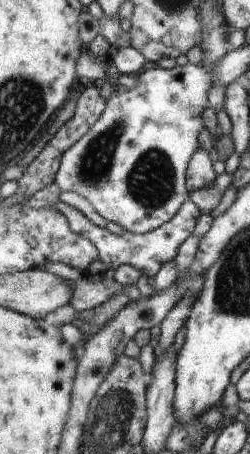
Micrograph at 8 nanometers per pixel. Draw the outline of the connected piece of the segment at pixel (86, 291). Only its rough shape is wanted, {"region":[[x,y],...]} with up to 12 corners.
{"region":[[60,262],[39,269],[74,282],[70,304],[79,317],[115,293],[141,299],[136,285],[88,281],[77,269]]}

